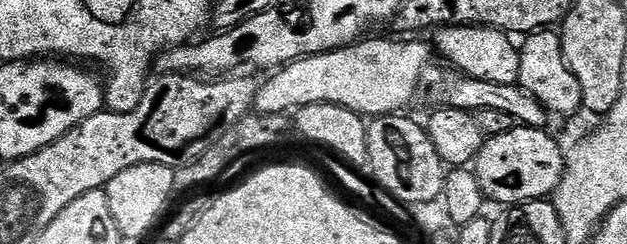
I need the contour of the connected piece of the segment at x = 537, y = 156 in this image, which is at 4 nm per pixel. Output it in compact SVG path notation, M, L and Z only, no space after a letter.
M515 127L512 131L504 131L504 135L496 135L483 140L478 156L472 162L476 179L480 183L480 191L484 191L487 202L494 201L501 207L522 205L526 201L541 201L549 198L556 190L564 175L566 153L552 138L546 129L528 129Z

